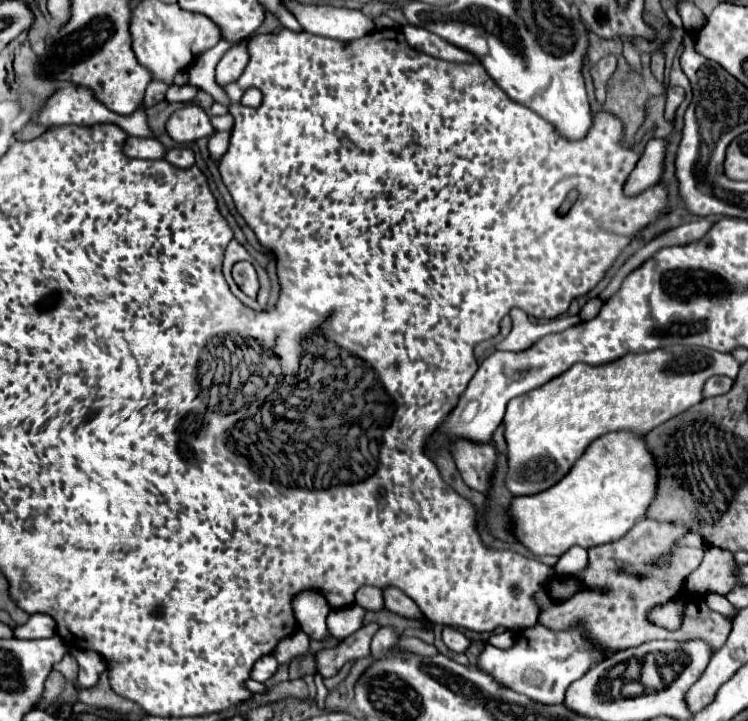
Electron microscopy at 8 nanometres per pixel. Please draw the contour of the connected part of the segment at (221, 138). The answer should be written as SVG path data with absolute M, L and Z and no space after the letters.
M215 133L211 139L209 139L209 157L219 165L221 157L225 155L227 151L227 145L229 145L229 133Z

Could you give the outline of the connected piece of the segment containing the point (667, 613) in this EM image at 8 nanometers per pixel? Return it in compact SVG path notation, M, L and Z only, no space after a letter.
M671 599L667 603L661 603L661 605L655 605L653 609L649 609L647 619L663 629L677 631L681 627L683 615L685 615L685 603L681 599L675 599L675 601Z

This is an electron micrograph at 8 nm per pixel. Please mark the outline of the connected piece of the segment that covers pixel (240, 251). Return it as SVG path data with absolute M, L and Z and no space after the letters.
M233 239L233 241L229 243L229 247L227 247L227 251L225 251L225 259L223 259L223 275L225 275L225 280L227 281L229 287L231 287L231 293L233 293L233 295L235 295L241 303L245 303L245 305L247 305L247 307L251 307L251 309L259 309L259 303L257 303L255 299L245 297L245 295L239 291L239 287L237 287L237 284L231 275L233 263L243 261L243 259L251 261L249 253L245 251L245 247L241 247L241 245Z

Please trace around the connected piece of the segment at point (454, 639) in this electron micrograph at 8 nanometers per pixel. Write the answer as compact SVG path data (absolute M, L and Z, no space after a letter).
M443 631L443 641L455 653L463 653L467 649L467 645L469 645L469 641L459 631Z

